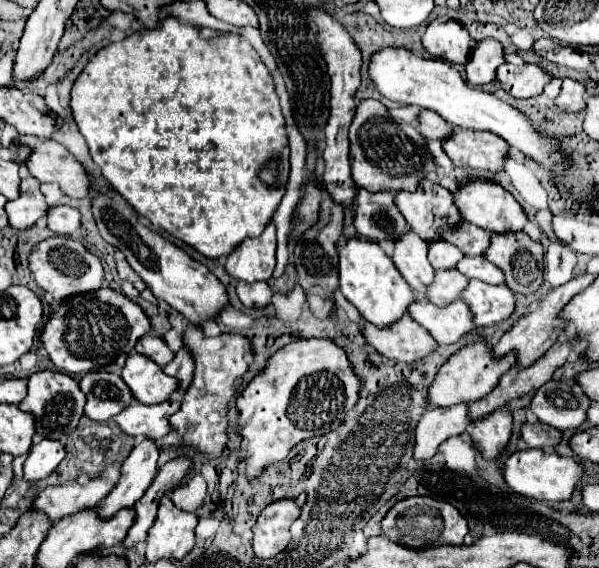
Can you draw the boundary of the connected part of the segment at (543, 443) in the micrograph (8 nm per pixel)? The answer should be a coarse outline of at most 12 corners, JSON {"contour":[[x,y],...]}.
{"contour":[[542,422],[522,424],[528,448],[554,450],[562,432]]}

